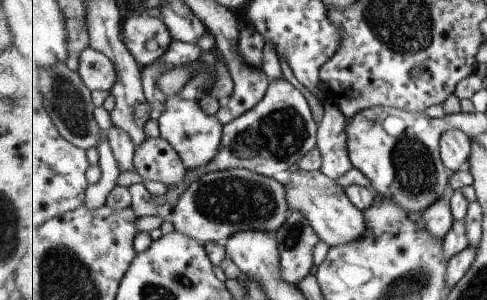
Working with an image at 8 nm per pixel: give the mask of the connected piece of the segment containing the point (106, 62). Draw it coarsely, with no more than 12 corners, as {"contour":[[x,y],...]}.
{"contour":[[91,47],[77,71],[91,91],[111,91],[114,62]]}

